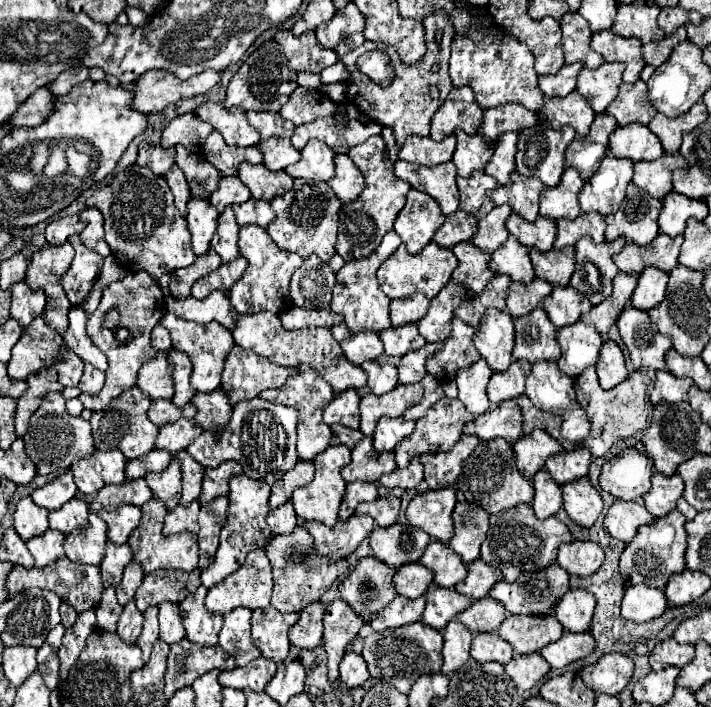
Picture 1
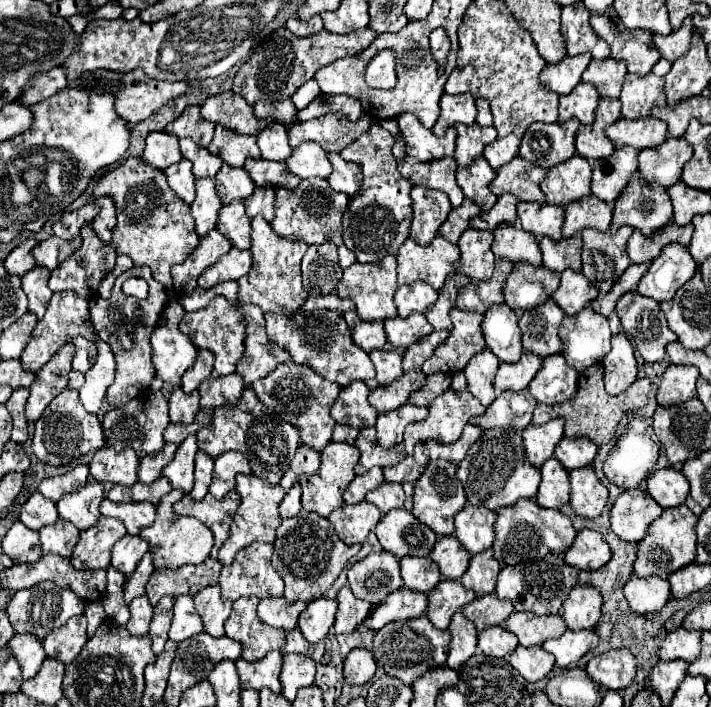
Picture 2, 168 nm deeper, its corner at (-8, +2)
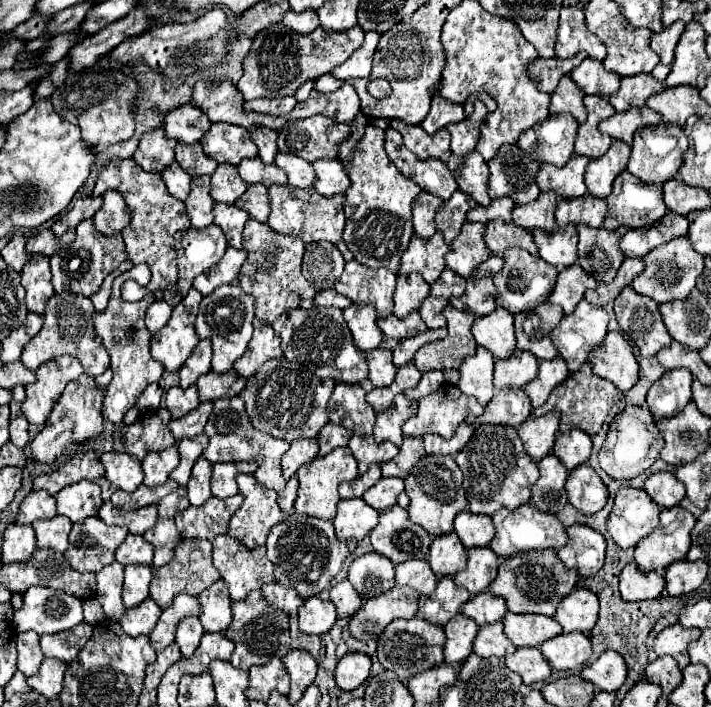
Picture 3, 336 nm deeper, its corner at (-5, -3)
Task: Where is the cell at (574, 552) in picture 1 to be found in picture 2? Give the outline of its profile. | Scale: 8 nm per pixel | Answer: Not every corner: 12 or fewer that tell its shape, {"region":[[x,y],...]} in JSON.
{"region":[[594,530],[578,532],[564,560],[598,570],[612,558]]}

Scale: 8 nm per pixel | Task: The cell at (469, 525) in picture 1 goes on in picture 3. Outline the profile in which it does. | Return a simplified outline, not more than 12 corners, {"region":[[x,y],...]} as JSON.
{"region":[[457,513],[461,543],[485,547],[495,537],[491,517]]}

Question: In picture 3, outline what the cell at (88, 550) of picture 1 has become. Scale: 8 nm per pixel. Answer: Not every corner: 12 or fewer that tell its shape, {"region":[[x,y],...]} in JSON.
{"region":[[73,525],[65,559],[81,573],[115,561],[125,527]]}

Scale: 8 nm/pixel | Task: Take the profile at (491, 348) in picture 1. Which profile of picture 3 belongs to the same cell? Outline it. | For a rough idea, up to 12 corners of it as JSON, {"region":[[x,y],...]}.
{"region":[[497,307],[477,317],[475,341],[497,359],[515,351],[513,315]]}

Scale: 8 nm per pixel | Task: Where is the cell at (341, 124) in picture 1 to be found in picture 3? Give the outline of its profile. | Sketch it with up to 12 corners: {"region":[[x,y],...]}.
{"region":[[325,115],[287,121],[279,151],[335,159],[349,127]]}

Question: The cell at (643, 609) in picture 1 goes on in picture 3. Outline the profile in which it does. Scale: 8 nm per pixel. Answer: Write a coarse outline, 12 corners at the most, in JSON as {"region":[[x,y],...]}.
{"region":[[623,567],[619,591],[623,601],[655,599],[665,587],[663,573]]}

